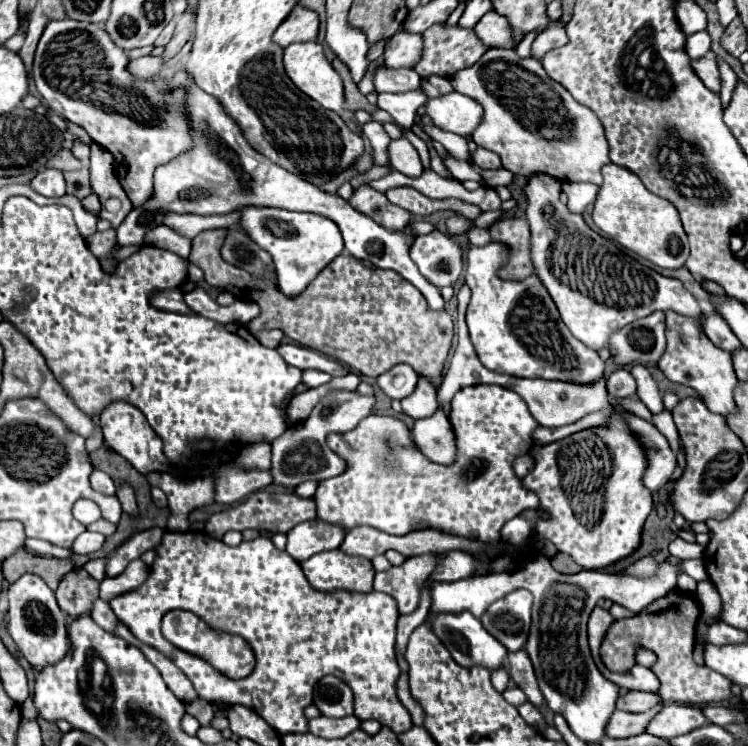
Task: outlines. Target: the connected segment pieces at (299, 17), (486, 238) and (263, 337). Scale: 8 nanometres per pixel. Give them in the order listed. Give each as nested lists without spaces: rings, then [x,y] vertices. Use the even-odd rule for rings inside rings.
[[[296,6],[292,14],[280,24],[274,34],[274,42],[280,46],[290,46],[294,42],[314,42],[318,38],[320,18],[316,12]]]
[[[474,227],[468,232],[467,237],[470,243],[473,243],[475,246],[479,247],[491,243],[491,237],[488,229]]]
[[[262,330],[260,334],[256,334],[258,342],[268,346],[268,348],[278,348],[280,340],[284,338],[284,332],[282,330]]]

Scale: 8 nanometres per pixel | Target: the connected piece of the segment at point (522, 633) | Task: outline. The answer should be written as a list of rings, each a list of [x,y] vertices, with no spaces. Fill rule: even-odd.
[[[514,590],[490,604],[480,620],[484,628],[508,648],[508,652],[516,652],[528,642],[532,624],[532,594],[528,590]]]

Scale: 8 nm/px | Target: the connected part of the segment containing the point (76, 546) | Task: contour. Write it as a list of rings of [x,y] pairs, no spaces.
[[[84,532],[76,538],[76,542],[72,544],[72,552],[74,554],[92,554],[92,552],[98,552],[104,544],[106,536],[104,534],[98,534],[98,532]]]

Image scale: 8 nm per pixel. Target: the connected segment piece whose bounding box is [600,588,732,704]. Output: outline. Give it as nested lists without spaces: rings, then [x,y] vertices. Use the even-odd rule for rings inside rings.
[[[674,588],[666,596],[648,604],[636,616],[612,622],[600,646],[600,658],[608,670],[626,674],[634,666],[636,644],[642,644],[654,650],[658,656],[658,662],[652,666],[652,670],[662,682],[660,686],[662,700],[680,702],[680,704],[708,704],[708,702],[730,700],[732,682],[722,674],[710,670],[708,666],[698,666],[692,658],[696,644],[696,622],[700,614],[702,614],[700,602],[692,594]]]

